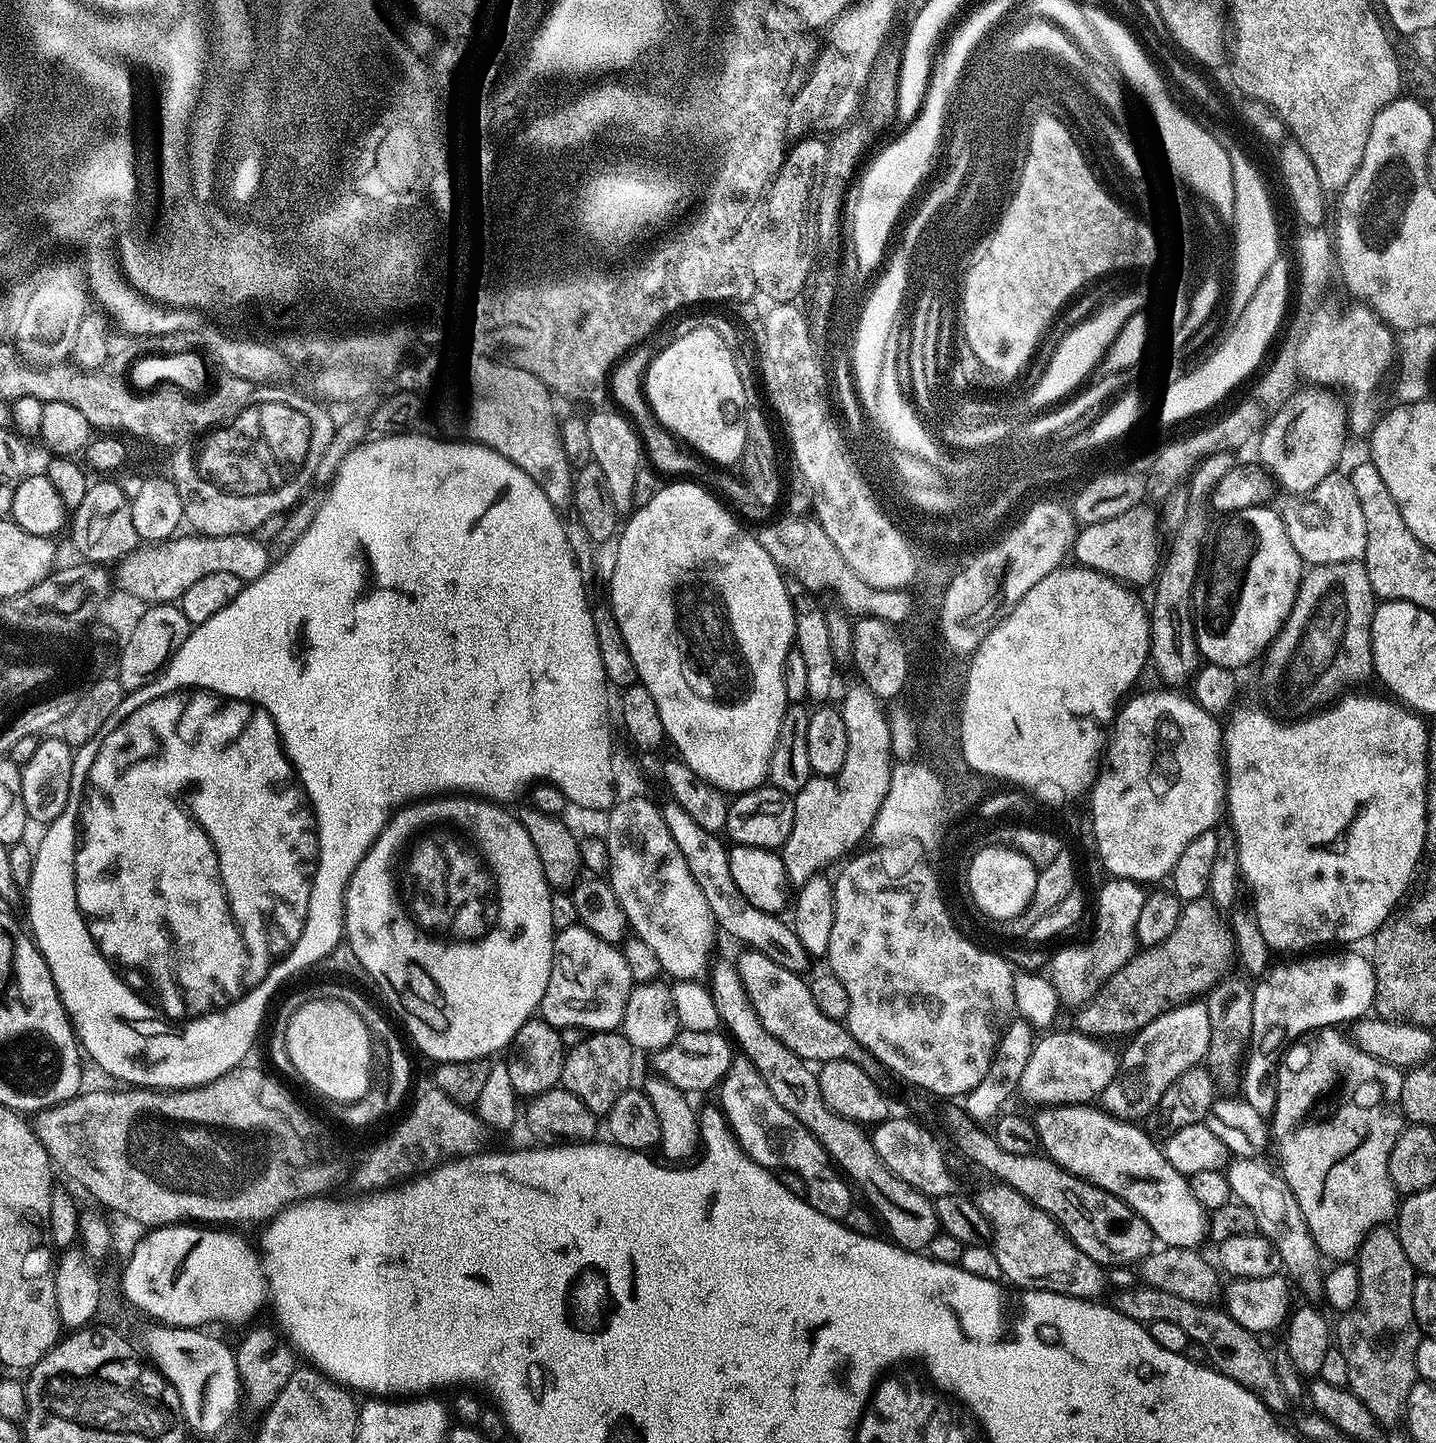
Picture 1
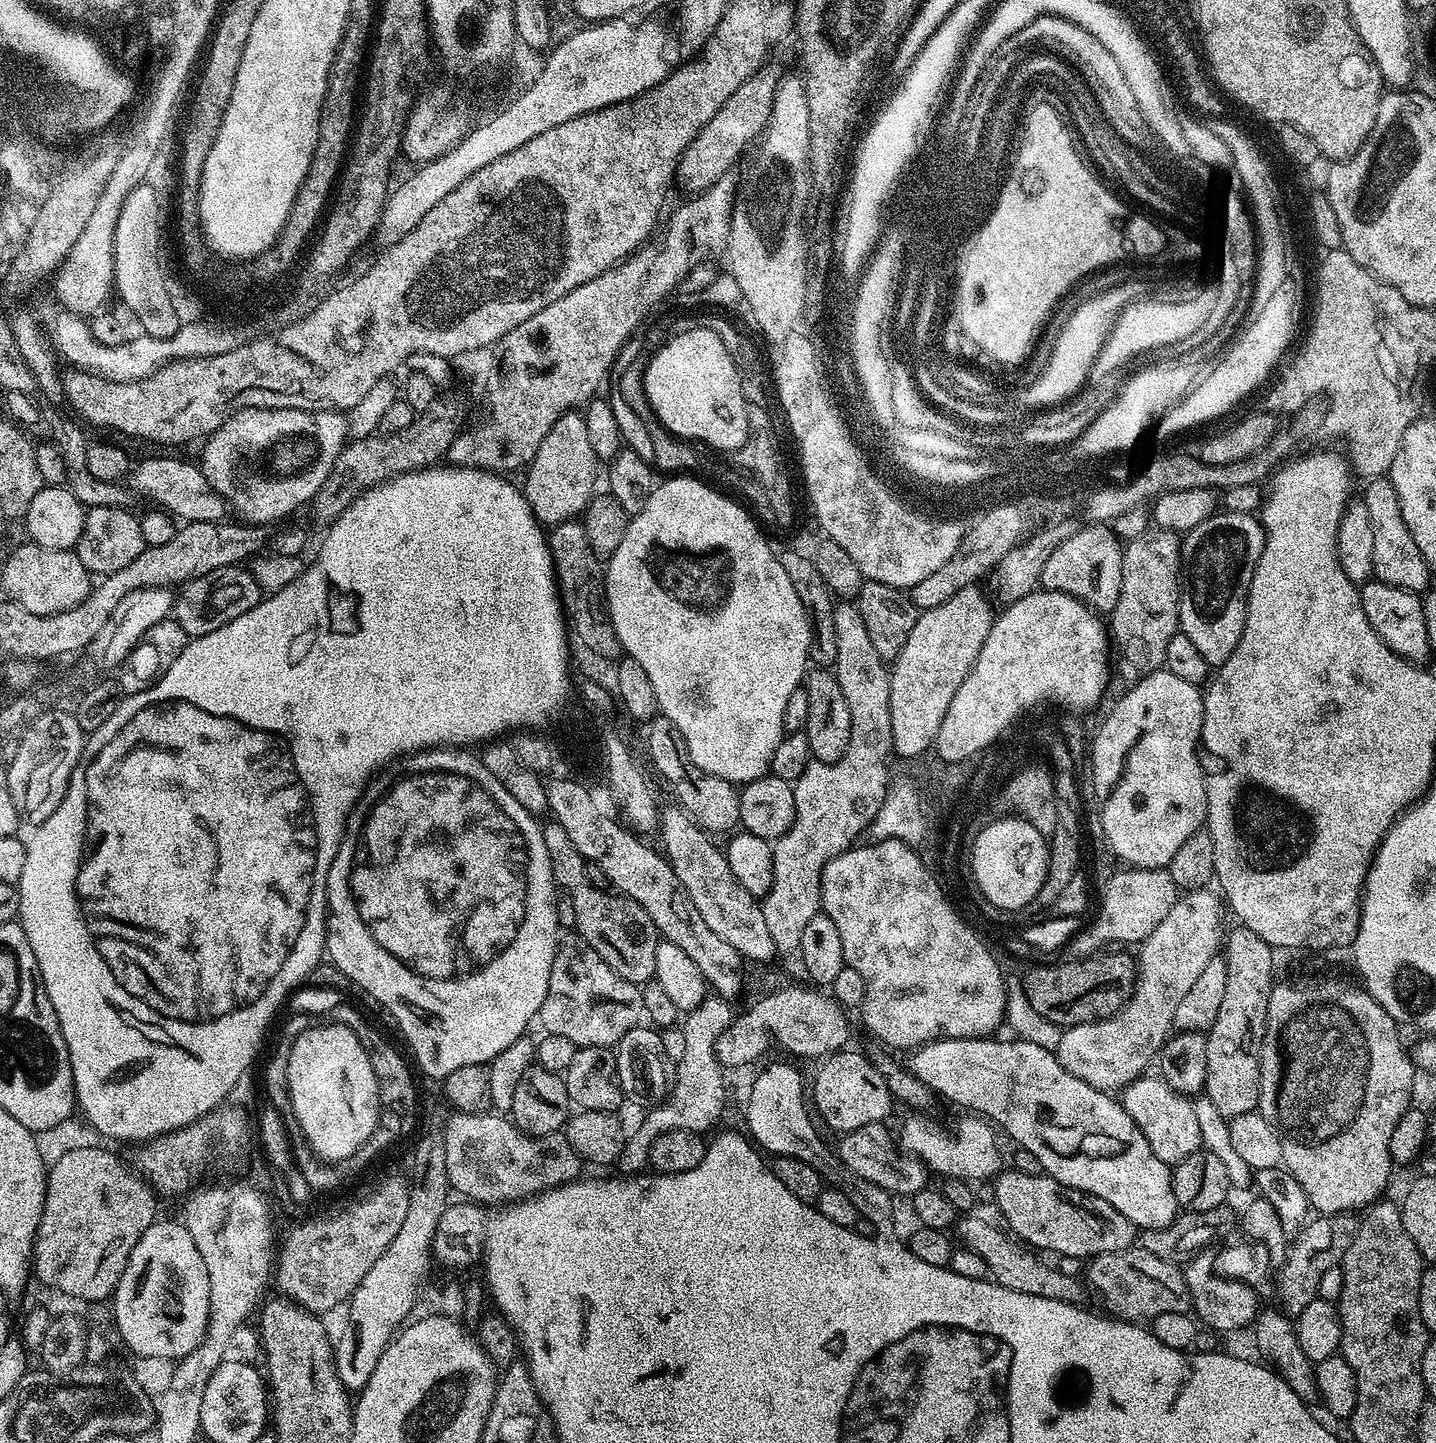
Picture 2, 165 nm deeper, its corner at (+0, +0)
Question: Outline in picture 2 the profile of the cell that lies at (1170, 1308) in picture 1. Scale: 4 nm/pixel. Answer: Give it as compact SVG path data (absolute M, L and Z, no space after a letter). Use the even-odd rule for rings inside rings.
M961 1215L954 1225L954 1236L963 1247L974 1250L974 1254L978 1254L982 1262L986 1262L988 1275L995 1283L1002 1285L1006 1290L1014 1290L1018 1294L1050 1298L1077 1306L1085 1303L1083 1283L1080 1285L1074 1277L1067 1276L1066 1273L1059 1272L1056 1268L1047 1268L1038 1257L1031 1256L1031 1254L1036 1254L1017 1243L1003 1227L995 1228L990 1221L983 1220L982 1217L976 1215Z

